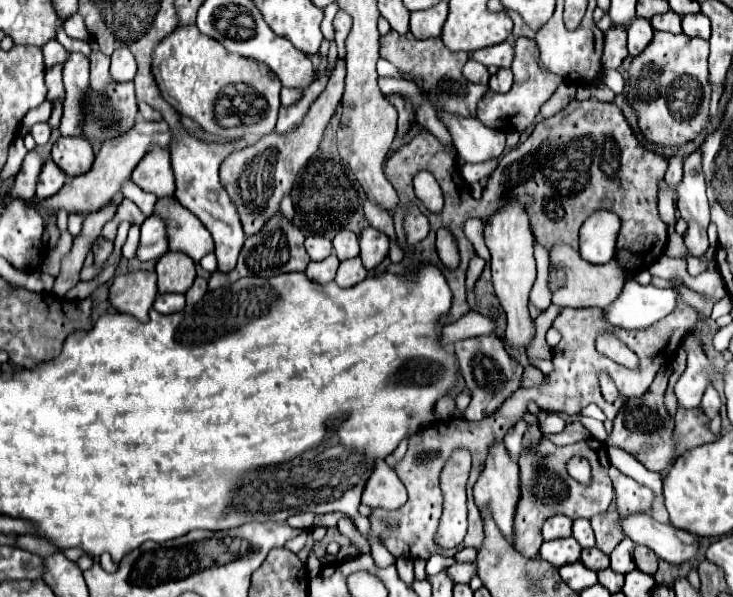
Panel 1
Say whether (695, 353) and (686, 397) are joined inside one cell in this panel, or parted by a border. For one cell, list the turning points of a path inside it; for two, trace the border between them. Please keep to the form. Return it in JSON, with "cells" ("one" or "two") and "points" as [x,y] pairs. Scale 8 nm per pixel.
{"cells":"one","points":[[687,375]]}

